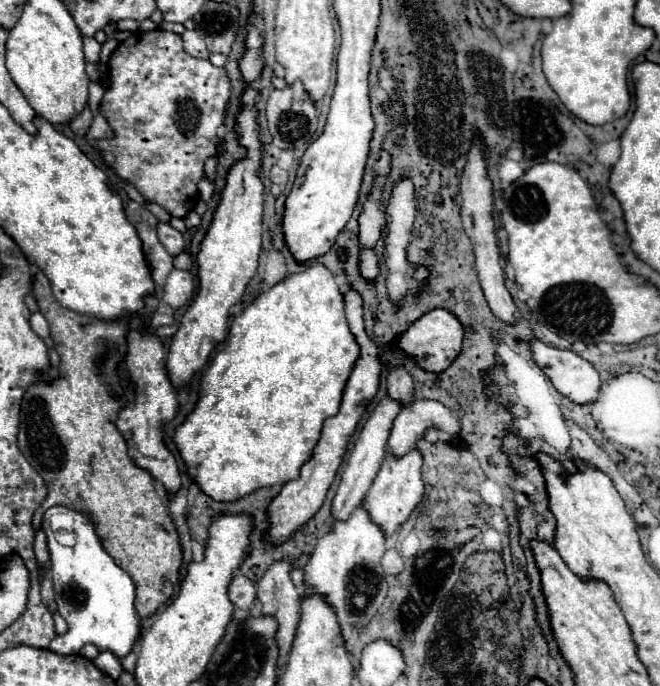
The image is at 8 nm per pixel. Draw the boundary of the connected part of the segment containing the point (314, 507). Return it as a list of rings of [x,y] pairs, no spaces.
[[[351,286],[345,292],[345,314],[347,314],[349,328],[353,330],[353,334],[355,334],[355,338],[357,338],[357,342],[361,346],[361,356],[359,356],[359,360],[357,360],[357,364],[355,364],[355,368],[353,368],[353,372],[349,376],[349,382],[347,382],[347,388],[345,388],[345,394],[343,394],[343,402],[341,402],[339,414],[329,418],[329,420],[325,420],[325,424],[323,424],[321,440],[315,446],[313,458],[307,464],[303,464],[299,478],[287,482],[283,486],[283,490],[279,492],[279,496],[269,504],[271,528],[267,532],[267,538],[271,542],[275,542],[275,544],[291,538],[291,534],[299,526],[303,526],[321,508],[321,504],[323,504],[323,500],[327,496],[327,490],[329,490],[329,486],[335,480],[335,474],[337,474],[337,468],[341,464],[341,458],[343,458],[343,454],[347,450],[347,442],[349,442],[351,434],[357,428],[357,422],[361,420],[361,416],[365,412],[365,404],[369,404],[369,400],[377,394],[377,388],[379,388],[379,374],[381,374],[379,348],[365,334],[365,328],[363,328],[363,298]]]

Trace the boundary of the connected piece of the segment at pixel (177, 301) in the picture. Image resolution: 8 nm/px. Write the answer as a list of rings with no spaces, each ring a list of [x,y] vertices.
[[[173,268],[165,286],[163,286],[163,292],[161,292],[161,298],[171,304],[173,308],[181,308],[183,304],[187,304],[193,296],[193,290],[195,290],[195,282],[193,282],[193,276],[187,272],[187,270],[177,270]]]

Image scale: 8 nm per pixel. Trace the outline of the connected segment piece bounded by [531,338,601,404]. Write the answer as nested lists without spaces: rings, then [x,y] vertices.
[[[531,340],[531,354],[535,364],[545,372],[553,386],[577,404],[589,404],[599,396],[599,374],[579,354]]]

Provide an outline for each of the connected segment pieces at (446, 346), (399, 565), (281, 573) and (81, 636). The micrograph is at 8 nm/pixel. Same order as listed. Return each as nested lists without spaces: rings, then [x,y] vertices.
[[[435,308],[431,312],[427,312],[421,320],[417,320],[413,324],[413,328],[409,328],[409,332],[405,332],[405,336],[397,338],[397,346],[403,348],[409,356],[413,356],[417,360],[417,364],[429,372],[443,372],[461,352],[461,344],[463,344],[463,324],[459,322],[459,318],[445,310],[445,308]]]
[[[387,550],[383,556],[383,570],[387,574],[399,574],[403,570],[403,556],[397,550]]]
[[[277,560],[257,582],[257,596],[263,606],[261,612],[277,616],[279,620],[279,630],[277,630],[277,642],[281,648],[279,666],[283,666],[285,656],[293,644],[297,620],[301,614],[301,594],[293,586],[289,570],[291,570],[289,560]]]
[[[53,506],[43,516],[43,530],[51,554],[57,612],[67,622],[67,634],[55,636],[49,648],[57,654],[73,654],[73,648],[95,644],[99,652],[125,658],[139,640],[141,630],[135,610],[135,586],[129,574],[105,552],[87,514],[65,506]]]

